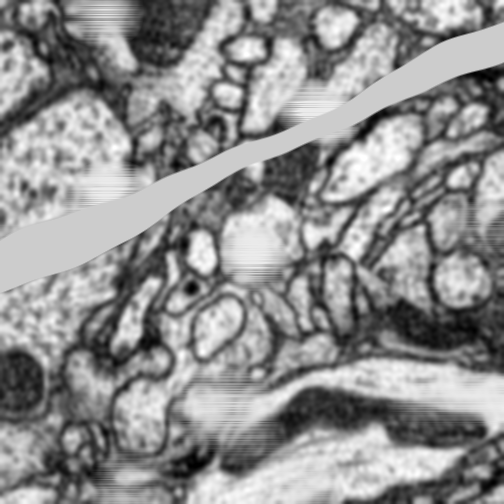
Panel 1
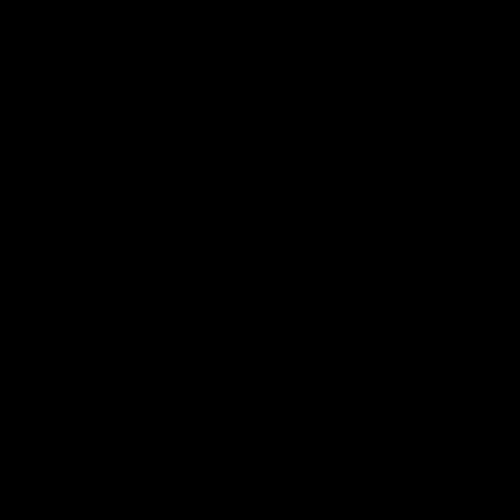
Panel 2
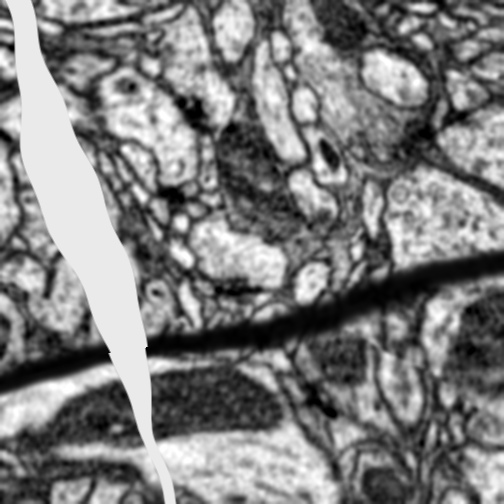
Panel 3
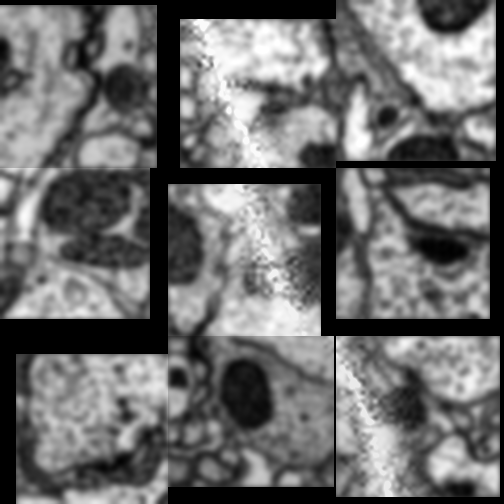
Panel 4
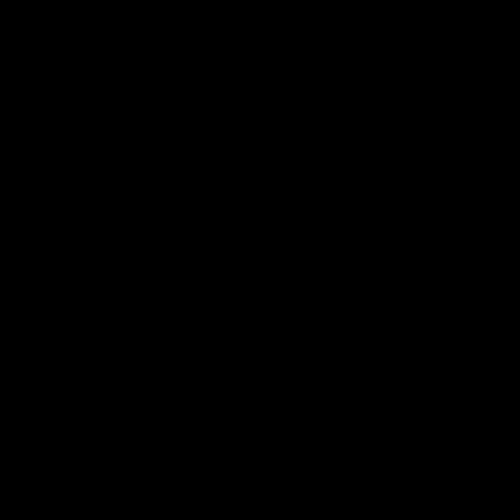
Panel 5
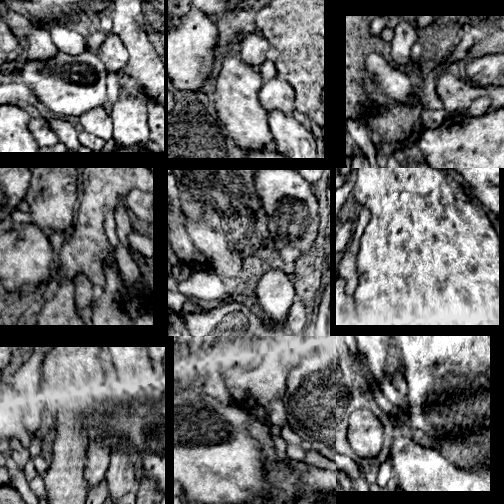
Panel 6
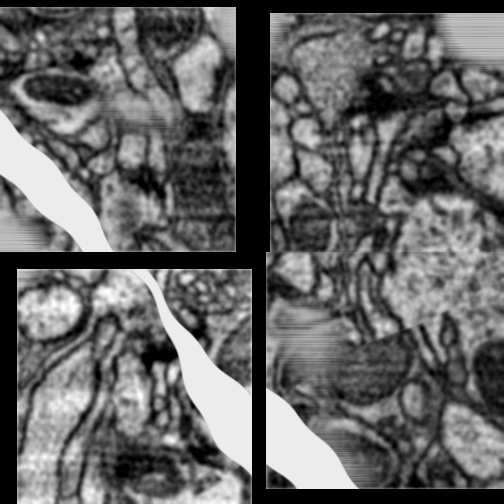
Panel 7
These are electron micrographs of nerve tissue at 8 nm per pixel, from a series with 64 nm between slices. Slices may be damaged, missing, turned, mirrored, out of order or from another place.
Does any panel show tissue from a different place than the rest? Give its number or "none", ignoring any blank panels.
4

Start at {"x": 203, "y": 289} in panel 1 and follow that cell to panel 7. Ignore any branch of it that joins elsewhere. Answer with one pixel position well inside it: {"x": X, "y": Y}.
{"x": 325, "y": 290}

